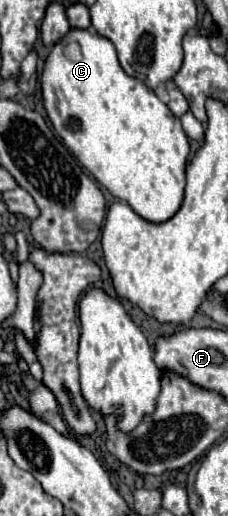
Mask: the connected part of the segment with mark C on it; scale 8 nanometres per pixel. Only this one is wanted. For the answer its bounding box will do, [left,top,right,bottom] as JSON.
[41,29,191,223]

